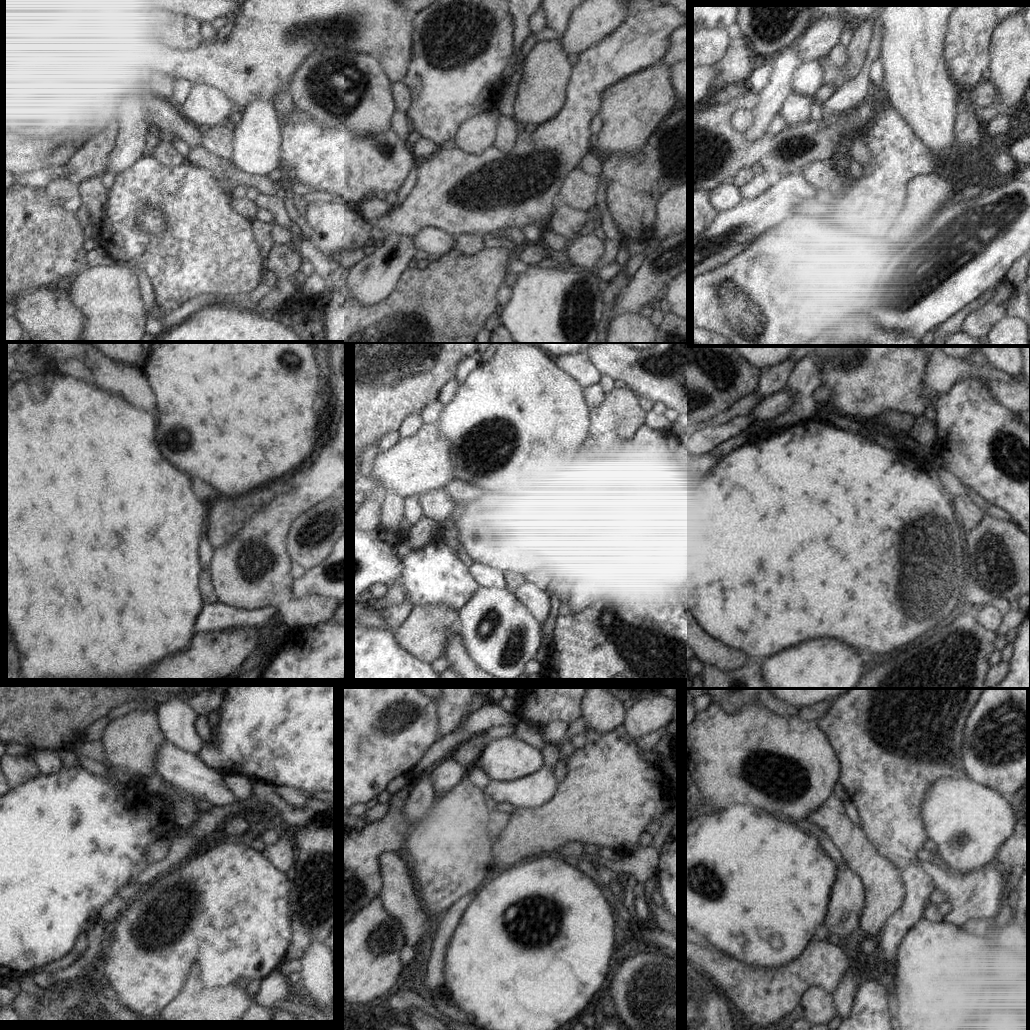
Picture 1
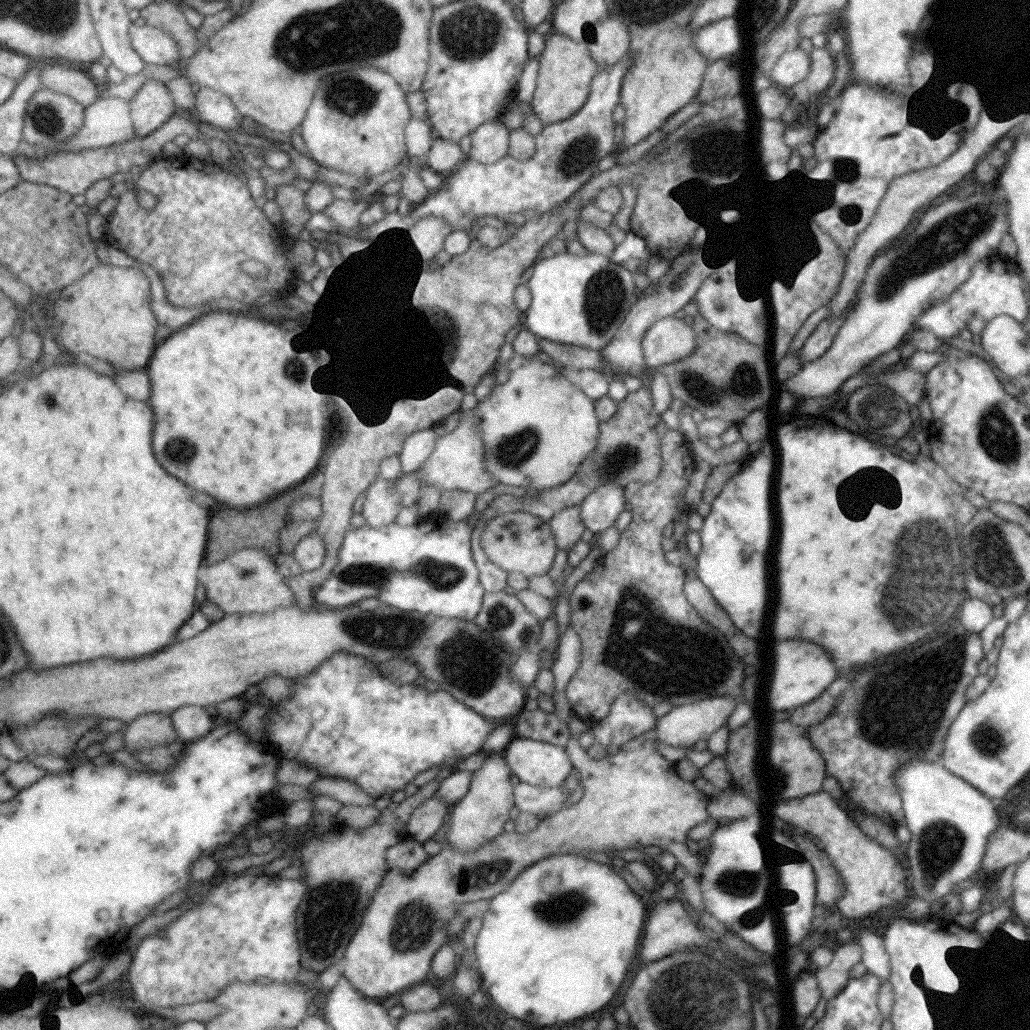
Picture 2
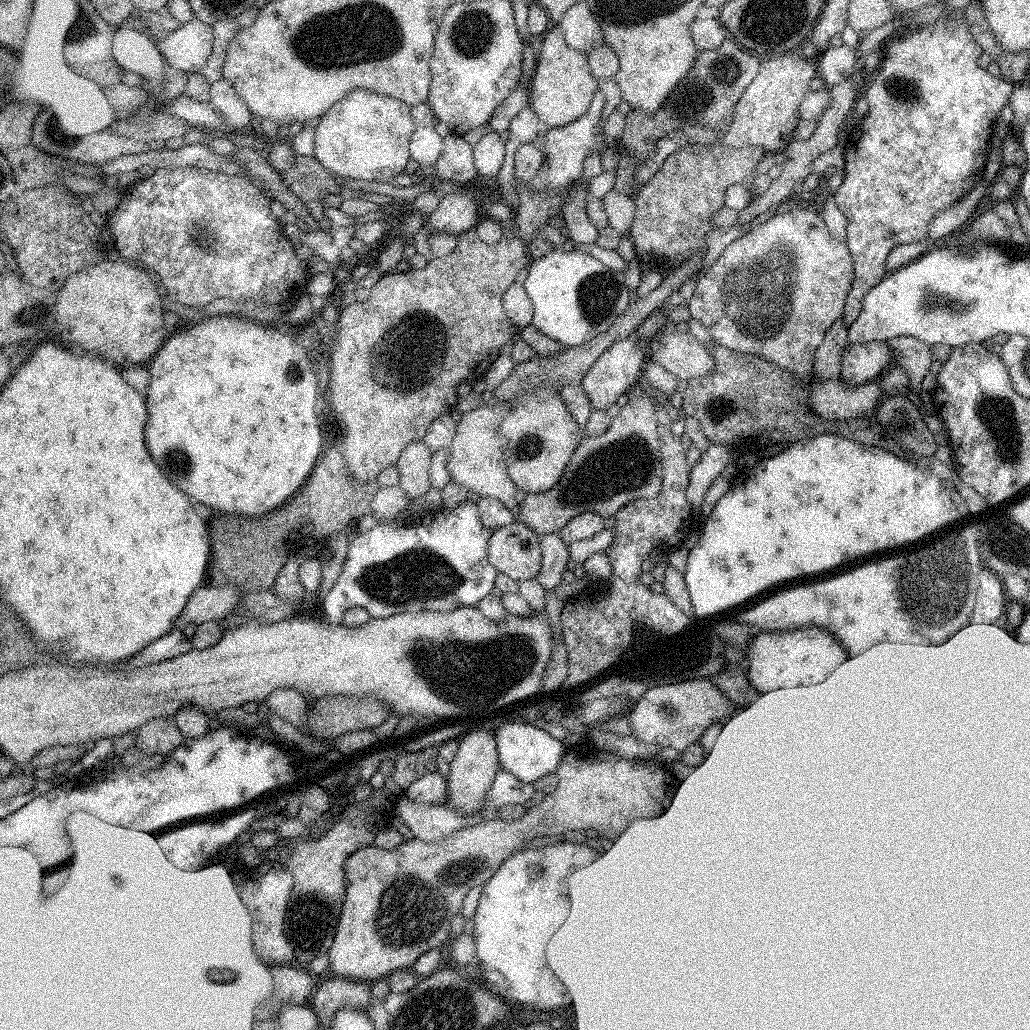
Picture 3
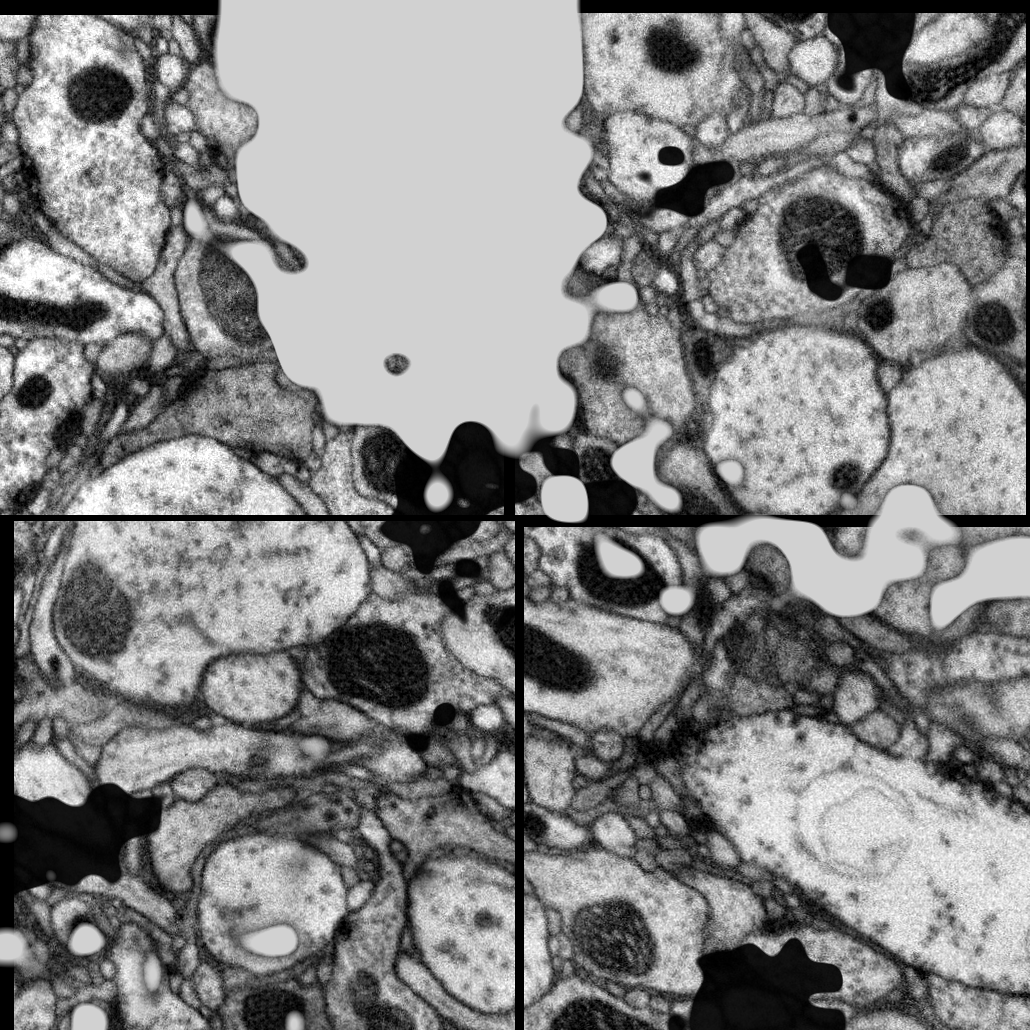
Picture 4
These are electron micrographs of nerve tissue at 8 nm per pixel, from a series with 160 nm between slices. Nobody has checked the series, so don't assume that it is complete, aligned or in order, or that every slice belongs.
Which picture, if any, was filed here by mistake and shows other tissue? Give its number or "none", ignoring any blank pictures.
none

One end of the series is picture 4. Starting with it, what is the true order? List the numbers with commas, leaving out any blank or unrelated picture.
4, 3, 2, 1

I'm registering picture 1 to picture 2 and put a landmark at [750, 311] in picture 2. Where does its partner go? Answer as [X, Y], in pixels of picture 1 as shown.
[737, 318]

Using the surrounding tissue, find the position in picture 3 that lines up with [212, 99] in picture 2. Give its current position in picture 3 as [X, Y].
[209, 101]

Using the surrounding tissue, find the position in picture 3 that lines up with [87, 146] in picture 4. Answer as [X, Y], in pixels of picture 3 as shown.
[932, 137]

